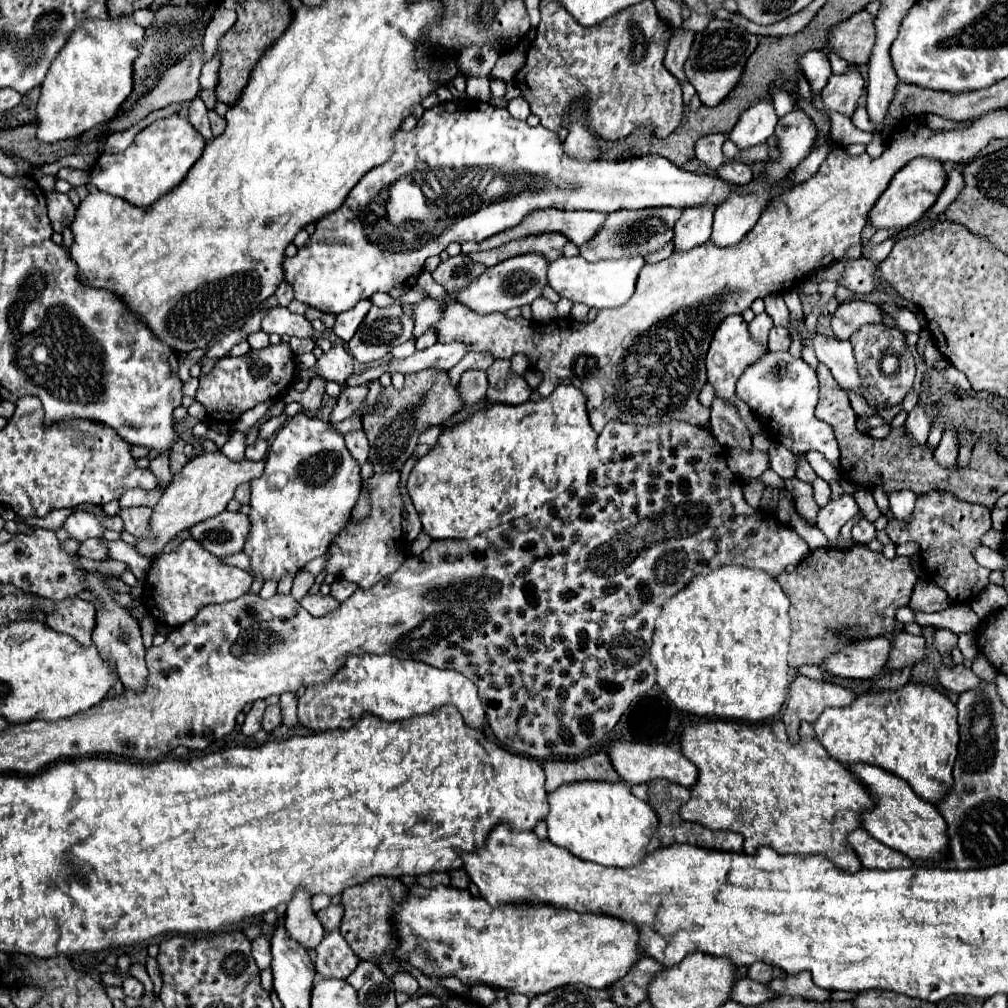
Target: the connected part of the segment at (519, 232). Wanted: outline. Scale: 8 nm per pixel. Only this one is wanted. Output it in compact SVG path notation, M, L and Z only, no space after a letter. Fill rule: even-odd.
M556 208L534 210L532 214L528 214L528 218L524 218L520 222L520 226L514 226L510 230L504 230L504 232L496 234L496 236L490 236L484 242L464 242L462 244L462 252L470 254L470 252L478 252L478 250L492 250L496 246L502 246L504 242L510 242L510 240L516 240L516 238L524 238L528 234L546 234L546 232L560 232L570 242L574 242L576 246L580 246L580 244L588 242L596 234L596 230L600 230L600 226L604 224L604 220L606 220L606 216L602 212L586 212L586 210L584 212L578 212L578 210L572 212L572 210L556 210Z

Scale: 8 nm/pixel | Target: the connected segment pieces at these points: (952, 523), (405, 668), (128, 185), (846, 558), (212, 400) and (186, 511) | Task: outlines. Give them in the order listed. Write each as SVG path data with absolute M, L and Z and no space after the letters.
M928 492L924 496L918 496L916 508L910 520L898 522L888 516L886 532L894 544L904 542L918 542L920 544L920 556L924 560L926 576L938 584L942 590L946 590L948 598L958 604L970 604L988 584L988 568L982 568L974 556L972 550L980 546L980 538L992 528L990 510L980 504L968 504L956 500L952 494L946 492Z
M348 656L344 668L340 668L326 684L308 686L298 700L298 720L302 726L328 732L348 730L364 714L372 714L386 722L412 718L418 714L434 714L438 708L452 704L462 714L470 728L482 730L486 722L484 708L480 704L476 684L454 670L440 670L416 660L398 660L392 656Z
M182 116L156 120L140 130L134 142L120 154L100 154L90 170L90 184L106 194L118 196L134 206L150 206L160 196L176 188L192 164L202 156L204 138L192 130L192 124Z
M832 546L812 550L808 558L804 558L804 562L800 562L792 574L784 572L776 576L776 582L782 586L784 594L790 600L792 638L790 638L788 666L790 668L800 668L804 664L820 666L828 656L842 650L848 642L892 634L896 626L896 610L908 606L916 580L918 576L912 570L910 558L896 556L894 560L888 560L882 552L872 552L864 546L854 546L854 550L838 550Z
M280 342L276 346L268 346L264 350L250 350L244 356L224 356L212 368L212 372L200 378L200 388L196 400L204 404L208 418L214 422L234 424L238 416L256 404L278 398L286 388L290 388L296 380L296 362L288 344Z
M220 450L204 452L202 456L196 456L188 460L188 464L182 468L180 474L172 478L168 488L164 490L164 496L154 506L154 514L150 518L152 524L152 538L150 540L138 540L138 554L152 558L158 550L162 550L178 532L188 530L190 526L198 524L200 520L212 518L226 510L226 504L234 498L234 490L242 482L250 482L264 472L264 460L252 462L252 460L228 460Z

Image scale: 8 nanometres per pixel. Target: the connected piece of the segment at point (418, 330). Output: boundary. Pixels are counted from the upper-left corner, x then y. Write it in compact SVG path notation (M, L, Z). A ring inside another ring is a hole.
M422 300L422 302L416 302L412 304L412 314L414 314L414 320L416 320L416 326L414 326L414 336L422 336L426 330L430 330L442 316L442 308L444 304L438 302L438 300Z

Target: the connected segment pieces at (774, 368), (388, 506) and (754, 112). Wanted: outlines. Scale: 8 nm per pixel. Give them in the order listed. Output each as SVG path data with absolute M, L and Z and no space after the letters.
M766 352L766 354L762 354L762 358L758 358L752 366L748 366L748 370L744 370L744 374L738 378L736 396L742 398L750 406L752 414L762 422L764 432L770 426L770 438L774 442L782 444L784 448L788 448L794 454L804 454L808 450L818 450L826 456L826 460L834 468L838 468L840 450L838 450L838 444L836 444L836 438L834 438L834 430L814 416L814 408L816 408L816 402L818 402L818 378L816 378L816 372L802 358L792 358L790 352Z
M398 472L374 474L372 478L362 480L362 488L368 490L370 512L362 520L350 518L346 530L332 538L332 546L328 548L326 574L354 582L360 588L370 588L372 584L400 568L400 564L406 558L406 548L403 545L405 536L401 525L402 496L399 492L399 483Z
M764 100L750 106L740 116L732 132L726 134L726 138L732 140L740 150L752 148L756 144L764 144L774 134L776 122L778 122L778 116L774 112L774 104Z

